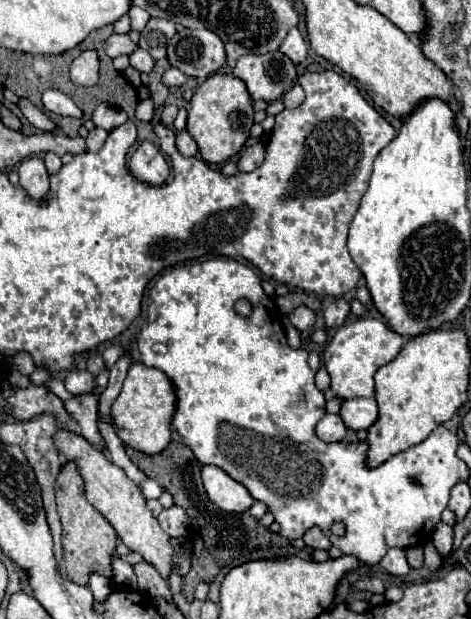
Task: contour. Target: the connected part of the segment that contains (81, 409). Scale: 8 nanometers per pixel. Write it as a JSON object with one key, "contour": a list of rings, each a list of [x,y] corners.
{"contour":[[[103,370],[97,378],[95,378],[95,390],[91,390],[91,394],[79,394],[73,396],[71,400],[67,400],[63,406],[67,410],[67,414],[79,422],[81,426],[81,436],[85,440],[89,440],[93,446],[97,448],[105,448],[103,438],[99,436],[97,430],[97,402],[99,402],[99,394],[105,390],[107,386],[107,370]]]}

